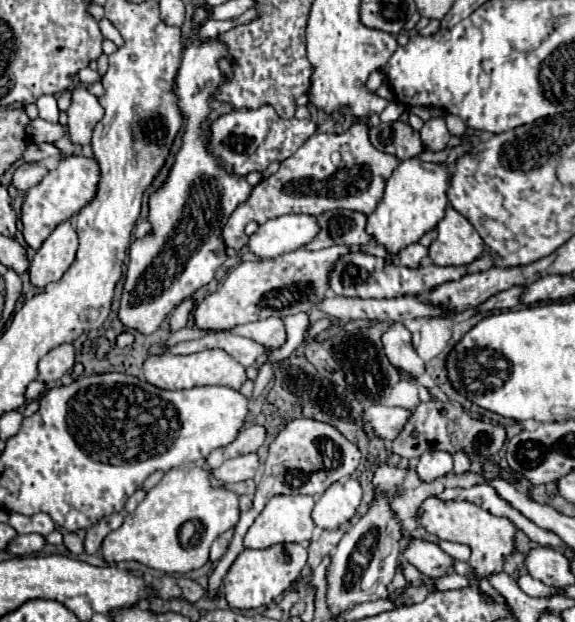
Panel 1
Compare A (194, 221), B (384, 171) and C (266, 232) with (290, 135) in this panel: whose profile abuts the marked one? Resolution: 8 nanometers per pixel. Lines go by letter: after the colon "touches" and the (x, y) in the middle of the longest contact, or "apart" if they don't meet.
A: touches (220, 158)
B: touches (298, 147)
C: apart

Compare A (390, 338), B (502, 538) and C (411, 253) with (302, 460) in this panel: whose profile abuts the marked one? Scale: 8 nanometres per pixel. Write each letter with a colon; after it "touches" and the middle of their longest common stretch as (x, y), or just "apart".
A: apart
B: apart
C: apart

